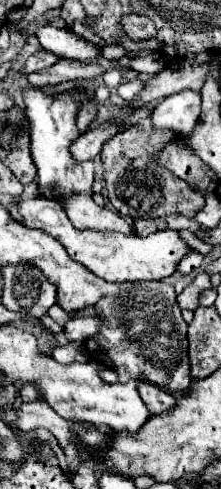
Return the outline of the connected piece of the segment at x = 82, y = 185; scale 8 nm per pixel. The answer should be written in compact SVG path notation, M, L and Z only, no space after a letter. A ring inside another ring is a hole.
M26 87L22 89L24 97L24 113L30 123L30 155L34 159L36 171L38 171L38 185L44 193L58 191L60 195L70 193L86 193L92 195L92 183L94 183L94 167L92 161L78 163L70 155L70 143L78 139L80 129L76 125L78 105L68 93L50 95L40 87Z

